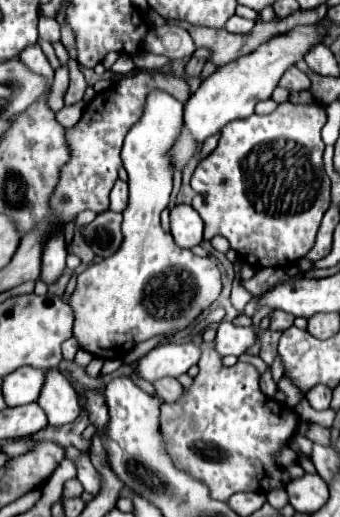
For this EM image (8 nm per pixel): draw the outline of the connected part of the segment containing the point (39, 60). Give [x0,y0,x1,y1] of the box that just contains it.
[19,44,55,88]

